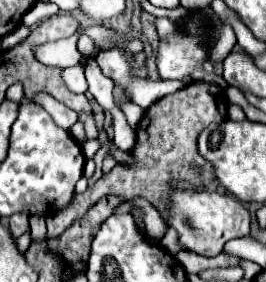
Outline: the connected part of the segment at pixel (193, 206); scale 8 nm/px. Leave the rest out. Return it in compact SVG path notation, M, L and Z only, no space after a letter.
M178 189L172 195L172 217L168 219L168 225L178 231L180 243L186 245L188 251L212 257L222 253L226 241L250 233L250 213L230 195L206 189Z

